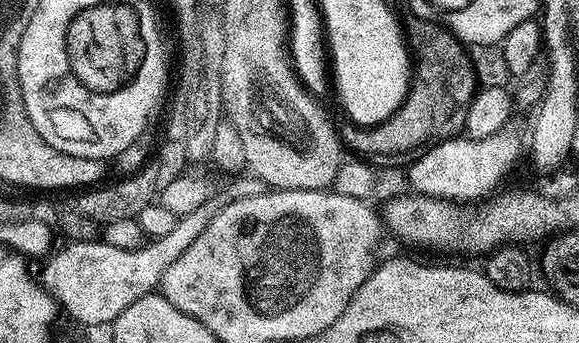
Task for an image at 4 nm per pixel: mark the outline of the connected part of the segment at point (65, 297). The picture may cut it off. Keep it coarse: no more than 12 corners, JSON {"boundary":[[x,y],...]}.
{"boundary":[[239,174],[137,250],[68,243],[46,287],[77,323],[114,324],[225,206],[265,194]]}

